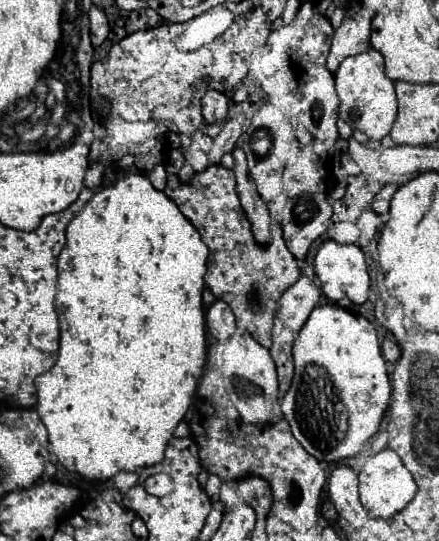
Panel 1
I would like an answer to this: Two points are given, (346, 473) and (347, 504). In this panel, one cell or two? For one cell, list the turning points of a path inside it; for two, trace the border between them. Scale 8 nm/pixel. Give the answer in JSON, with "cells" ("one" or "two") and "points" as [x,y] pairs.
{"cells":"one","points":[[339,490],[344,503]]}

